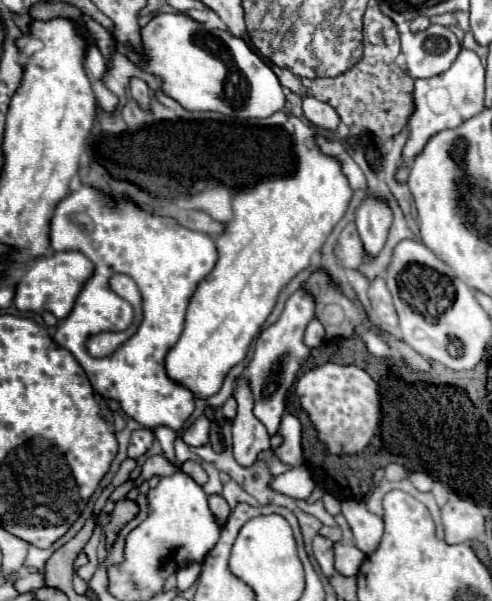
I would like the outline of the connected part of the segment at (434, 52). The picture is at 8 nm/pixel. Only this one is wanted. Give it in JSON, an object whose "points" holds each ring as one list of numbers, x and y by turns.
{"points":[[432,24,418,34,406,32,400,42,404,64,412,78,430,78,448,70,460,52,456,34,438,24]]}

